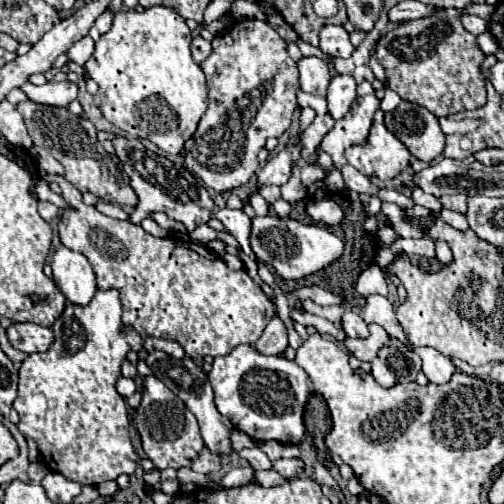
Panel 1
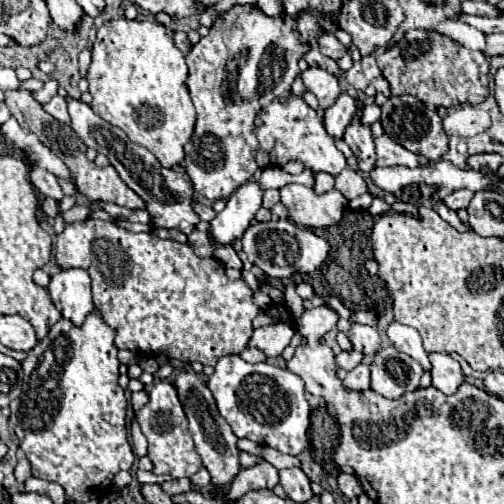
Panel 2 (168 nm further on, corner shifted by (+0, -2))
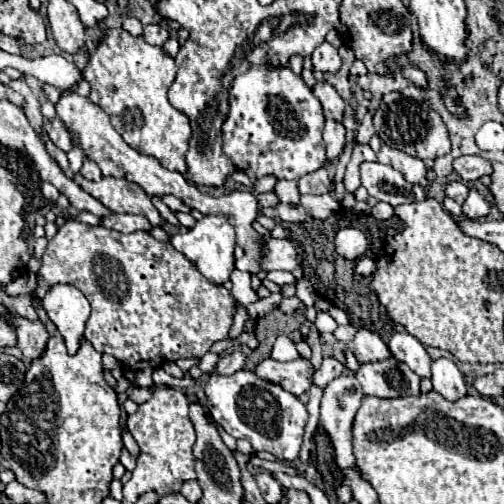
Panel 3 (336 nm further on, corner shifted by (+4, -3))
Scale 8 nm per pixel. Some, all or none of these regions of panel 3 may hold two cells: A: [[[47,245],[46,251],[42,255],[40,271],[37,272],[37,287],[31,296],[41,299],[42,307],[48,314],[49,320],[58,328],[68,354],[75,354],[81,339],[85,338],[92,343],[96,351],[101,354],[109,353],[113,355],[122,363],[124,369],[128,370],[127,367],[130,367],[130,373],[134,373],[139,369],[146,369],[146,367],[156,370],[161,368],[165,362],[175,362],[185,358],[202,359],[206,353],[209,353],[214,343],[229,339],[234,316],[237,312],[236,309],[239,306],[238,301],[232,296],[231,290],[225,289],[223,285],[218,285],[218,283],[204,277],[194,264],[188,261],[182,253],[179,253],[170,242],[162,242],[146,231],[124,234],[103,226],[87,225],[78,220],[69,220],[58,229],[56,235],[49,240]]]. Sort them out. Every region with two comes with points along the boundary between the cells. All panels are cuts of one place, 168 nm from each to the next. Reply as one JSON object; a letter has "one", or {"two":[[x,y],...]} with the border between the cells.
{"A":{"two":[[42,299],[42,296],[58,282],[73,284],[84,295],[90,305],[83,337]]}}

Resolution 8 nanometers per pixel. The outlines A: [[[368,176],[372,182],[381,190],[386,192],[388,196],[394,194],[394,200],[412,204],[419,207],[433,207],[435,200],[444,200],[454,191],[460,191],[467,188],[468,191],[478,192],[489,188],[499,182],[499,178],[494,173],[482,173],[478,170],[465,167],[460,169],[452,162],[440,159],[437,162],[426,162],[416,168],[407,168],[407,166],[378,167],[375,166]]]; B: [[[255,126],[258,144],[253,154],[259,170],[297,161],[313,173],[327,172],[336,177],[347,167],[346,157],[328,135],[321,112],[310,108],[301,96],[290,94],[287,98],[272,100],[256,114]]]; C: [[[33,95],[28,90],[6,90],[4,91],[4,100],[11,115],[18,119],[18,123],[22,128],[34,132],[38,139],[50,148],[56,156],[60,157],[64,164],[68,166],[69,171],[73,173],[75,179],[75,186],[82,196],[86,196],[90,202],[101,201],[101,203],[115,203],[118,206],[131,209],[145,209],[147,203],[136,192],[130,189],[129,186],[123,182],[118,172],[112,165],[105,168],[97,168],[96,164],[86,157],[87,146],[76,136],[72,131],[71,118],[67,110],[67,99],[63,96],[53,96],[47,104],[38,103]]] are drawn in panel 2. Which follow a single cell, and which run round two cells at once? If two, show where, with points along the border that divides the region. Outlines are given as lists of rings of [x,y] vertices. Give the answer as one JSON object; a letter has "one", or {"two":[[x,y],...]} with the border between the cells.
{"A":"one","B":"one","C":{"two":[[43,104],[42,106],[61,124],[70,125]]}}

